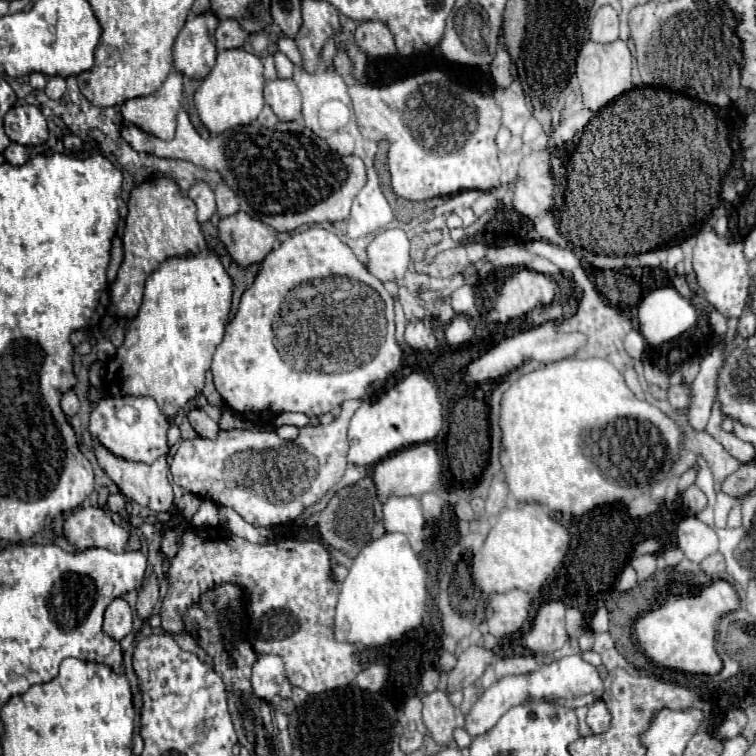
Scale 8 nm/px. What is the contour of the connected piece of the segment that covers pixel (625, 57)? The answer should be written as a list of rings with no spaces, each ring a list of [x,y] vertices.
[[[618,39],[608,45],[600,45],[594,41],[588,41],[588,45],[584,43],[576,57],[576,75],[578,75],[578,85],[582,91],[582,103],[592,111],[602,109],[612,99],[616,99],[618,95],[622,95],[624,91],[632,87],[630,71],[632,71],[632,55],[624,41]]]

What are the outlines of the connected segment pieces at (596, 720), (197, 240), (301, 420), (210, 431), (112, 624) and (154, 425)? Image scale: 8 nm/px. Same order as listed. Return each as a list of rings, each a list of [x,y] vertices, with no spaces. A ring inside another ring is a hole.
[[[596,701],[590,707],[590,711],[586,715],[586,723],[596,733],[606,731],[606,727],[610,727],[610,713],[608,713],[608,709],[606,709],[606,705],[602,701]]]
[[[158,177],[154,183],[142,183],[132,189],[128,199],[128,215],[124,227],[124,261],[118,269],[116,281],[110,285],[108,313],[116,319],[134,317],[142,303],[144,281],[158,265],[170,257],[192,257],[206,249],[200,223],[196,221],[194,201],[182,197],[180,187],[166,177]]]
[[[282,413],[276,419],[276,427],[280,425],[296,425],[296,427],[306,427],[310,423],[310,417],[304,413]]]
[[[194,409],[188,413],[188,419],[192,423],[192,427],[198,431],[200,437],[206,437],[206,439],[216,439],[218,433],[220,433],[220,427],[216,421],[212,421],[202,409]]]
[[[114,599],[104,613],[104,631],[120,641],[132,631],[132,609],[124,599]]]
[[[108,397],[102,399],[90,415],[90,435],[116,457],[136,463],[154,463],[168,453],[168,419],[150,397]]]

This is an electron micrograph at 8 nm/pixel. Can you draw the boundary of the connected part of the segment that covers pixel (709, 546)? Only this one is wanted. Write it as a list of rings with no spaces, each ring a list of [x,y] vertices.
[[[694,515],[680,521],[676,535],[678,535],[678,547],[694,563],[700,563],[702,559],[718,551],[716,533],[706,523],[698,521]]]

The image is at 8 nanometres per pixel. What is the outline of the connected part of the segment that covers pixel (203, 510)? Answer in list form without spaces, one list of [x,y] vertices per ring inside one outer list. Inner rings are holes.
[[[202,501],[200,509],[192,517],[194,527],[218,527],[218,507],[212,501]]]

